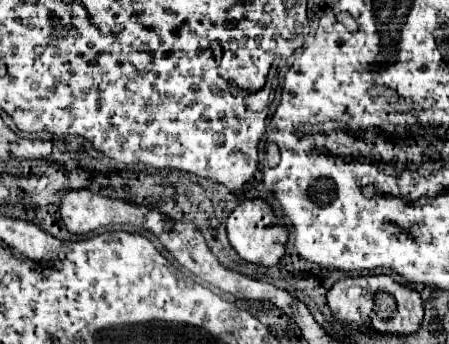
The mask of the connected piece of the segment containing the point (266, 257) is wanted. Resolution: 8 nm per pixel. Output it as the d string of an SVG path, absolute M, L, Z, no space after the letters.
M247 200L243 204L239 204L231 216L227 218L227 238L233 246L233 250L251 264L257 266L277 266L283 252L285 252L285 242L287 242L287 232L283 230L281 224L277 224L273 210L269 208L269 204L265 200Z

